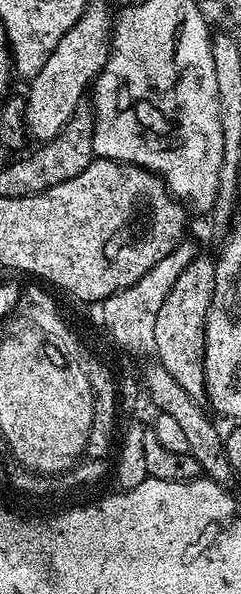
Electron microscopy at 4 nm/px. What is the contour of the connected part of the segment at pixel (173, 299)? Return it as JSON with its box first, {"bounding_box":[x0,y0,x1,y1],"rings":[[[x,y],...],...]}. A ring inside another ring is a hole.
{"bounding_box":[156,256,216,399],"rings":[[[199,256],[180,272],[179,279],[168,292],[164,304],[156,316],[156,358],[184,392],[201,399],[206,392],[206,369],[204,352],[206,351],[206,317],[212,304],[216,288],[216,262],[213,257]]]}

